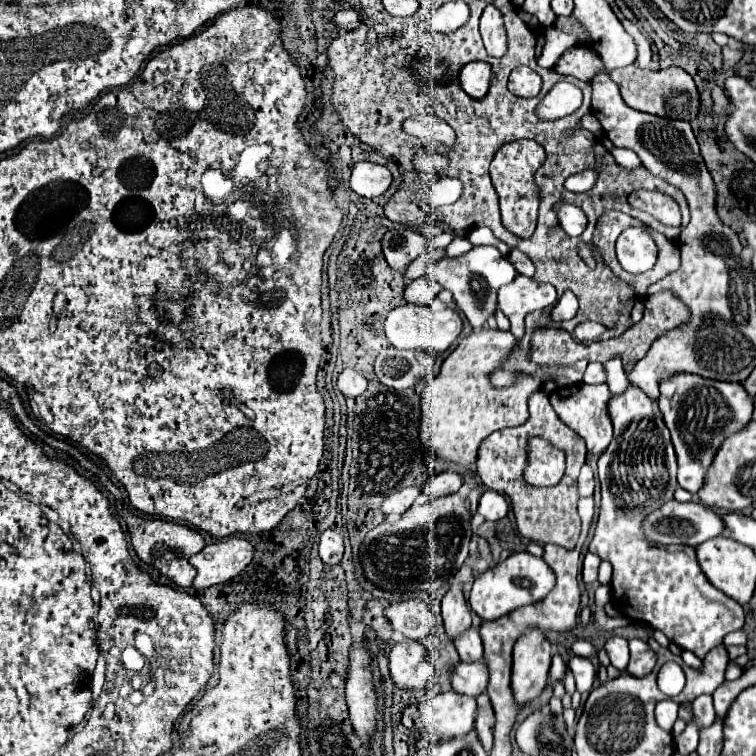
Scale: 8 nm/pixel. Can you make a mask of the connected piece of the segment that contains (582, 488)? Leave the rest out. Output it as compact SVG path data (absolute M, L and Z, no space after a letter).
M584 464L578 477L578 491L581 497L592 496L595 488L594 472L588 464Z

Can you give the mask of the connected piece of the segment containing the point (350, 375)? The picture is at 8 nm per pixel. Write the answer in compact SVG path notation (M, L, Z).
M352 368L342 370L340 376L338 376L338 390L344 396L356 398L356 396L360 396L366 390L366 386L368 386L368 380L362 374L358 374L356 370L352 370Z

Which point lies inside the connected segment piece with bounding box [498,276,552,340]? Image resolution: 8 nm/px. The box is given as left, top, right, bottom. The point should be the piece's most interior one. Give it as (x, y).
(514, 299)

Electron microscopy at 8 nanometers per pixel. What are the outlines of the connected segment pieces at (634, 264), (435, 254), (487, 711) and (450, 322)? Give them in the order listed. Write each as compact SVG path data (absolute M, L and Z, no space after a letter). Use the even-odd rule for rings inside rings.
M630 226L616 240L616 256L626 272L642 274L648 268L654 268L658 246L648 228Z
M432 250L430 254L416 258L416 260L414 260L406 270L404 270L406 284L408 284L408 282L412 282L412 280L414 280L414 278L418 278L418 276L424 276L424 274L426 274L426 266L428 266L428 264L432 264L432 262L436 262L438 258L442 258L442 250Z
M482 692L478 698L478 712L476 712L476 732L480 736L480 742L486 750L492 748L492 728L494 728L494 710L490 704L490 698L486 692Z
M404 304L394 308L384 322L384 332L386 338L390 340L392 346L400 350L426 350L432 354L442 354L450 348L450 344L458 338L462 332L462 320L456 310L444 308L444 310L434 310L430 306L412 306Z

